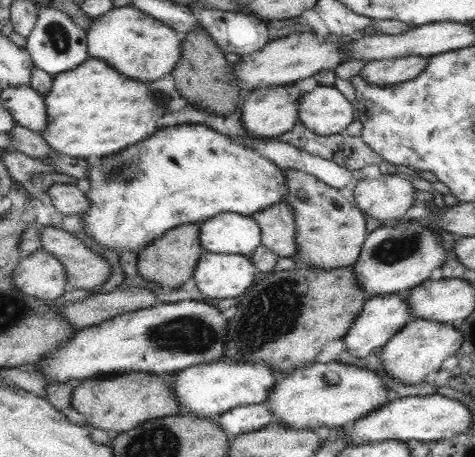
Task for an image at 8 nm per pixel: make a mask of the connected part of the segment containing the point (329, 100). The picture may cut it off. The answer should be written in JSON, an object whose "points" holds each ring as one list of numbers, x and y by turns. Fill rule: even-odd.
{"points":[[320,85,299,98,299,122,318,136,342,132,355,120,355,108,333,85]]}

